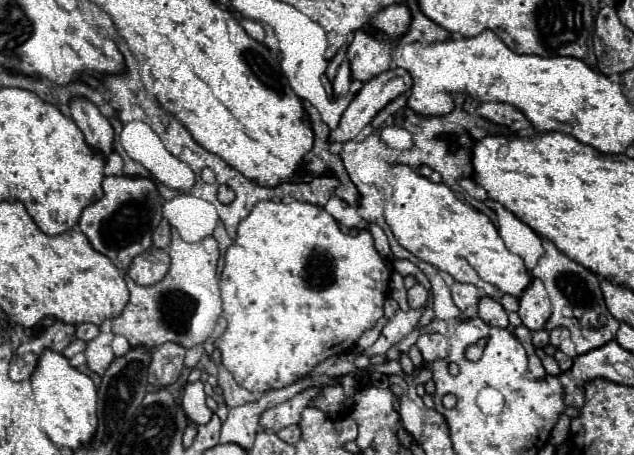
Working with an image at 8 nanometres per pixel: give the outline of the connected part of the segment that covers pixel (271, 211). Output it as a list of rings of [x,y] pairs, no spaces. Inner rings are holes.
[[[274,200],[258,202],[254,206],[254,210],[250,212],[250,216],[240,222],[238,232],[236,232],[236,240],[226,250],[224,260],[226,260],[226,264],[224,264],[224,270],[220,274],[220,290],[224,290],[222,292],[222,310],[224,310],[222,314],[228,322],[228,326],[226,326],[226,332],[214,344],[222,352],[224,368],[234,376],[234,380],[242,388],[246,388],[254,394],[264,394],[272,388],[284,388],[284,386],[296,382],[298,378],[304,378],[306,374],[310,374],[318,362],[350,350],[356,344],[356,340],[362,336],[362,332],[372,328],[376,324],[376,320],[384,314],[382,304],[388,296],[388,282],[390,282],[392,270],[382,260],[382,256],[376,252],[374,240],[372,240],[368,230],[360,230],[358,236],[342,234],[338,222],[322,206],[314,206],[314,204],[298,202],[298,200],[292,200],[292,202],[274,202]]]

